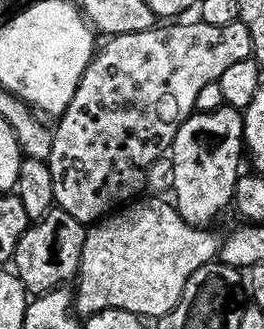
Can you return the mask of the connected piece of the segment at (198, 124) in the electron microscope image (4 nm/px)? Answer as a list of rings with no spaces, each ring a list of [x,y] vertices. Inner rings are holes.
[[[222,106],[214,109],[213,111],[196,111],[188,116],[183,123],[177,127],[177,135],[172,141],[170,148],[170,158],[172,157],[172,183],[176,186],[176,199],[174,198],[174,206],[180,215],[186,220],[186,222],[193,225],[208,225],[212,218],[223,209],[224,206],[231,204],[234,199],[234,192],[236,190],[236,180],[241,174],[242,168],[240,168],[240,155],[242,159],[242,152],[245,150],[244,146],[244,116],[235,107]]]

